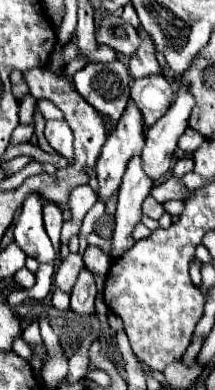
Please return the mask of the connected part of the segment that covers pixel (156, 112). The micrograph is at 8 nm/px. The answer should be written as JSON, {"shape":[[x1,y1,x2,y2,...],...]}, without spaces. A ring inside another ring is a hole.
{"shape":[[148,76,142,80,134,80,132,84,132,100,144,114,144,124,150,128,158,118,166,114,174,98,172,86,164,76]]}

